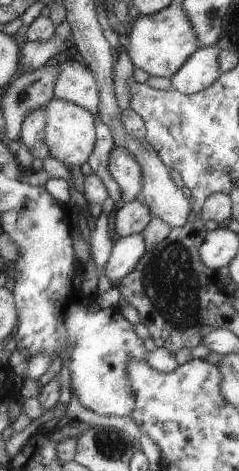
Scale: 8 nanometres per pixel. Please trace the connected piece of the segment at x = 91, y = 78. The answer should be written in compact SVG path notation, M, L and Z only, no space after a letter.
M77 60L65 63L62 69L64 72L56 87L56 99L82 105L94 114L99 114L102 97L97 74L86 62Z

